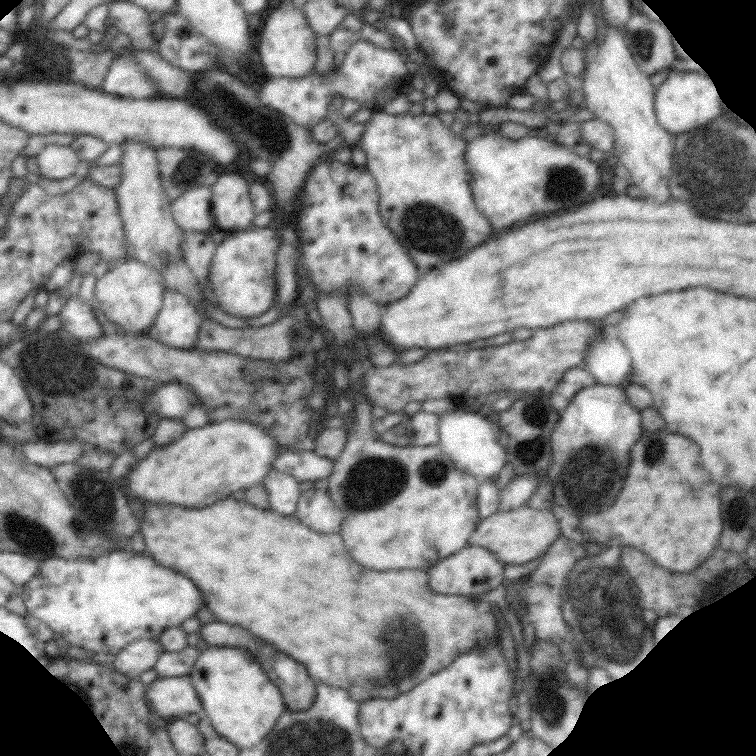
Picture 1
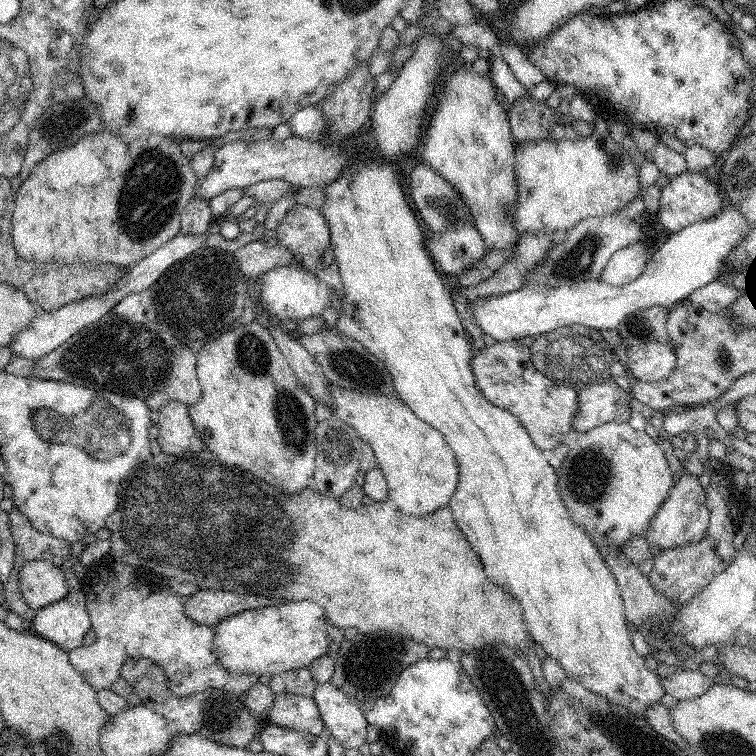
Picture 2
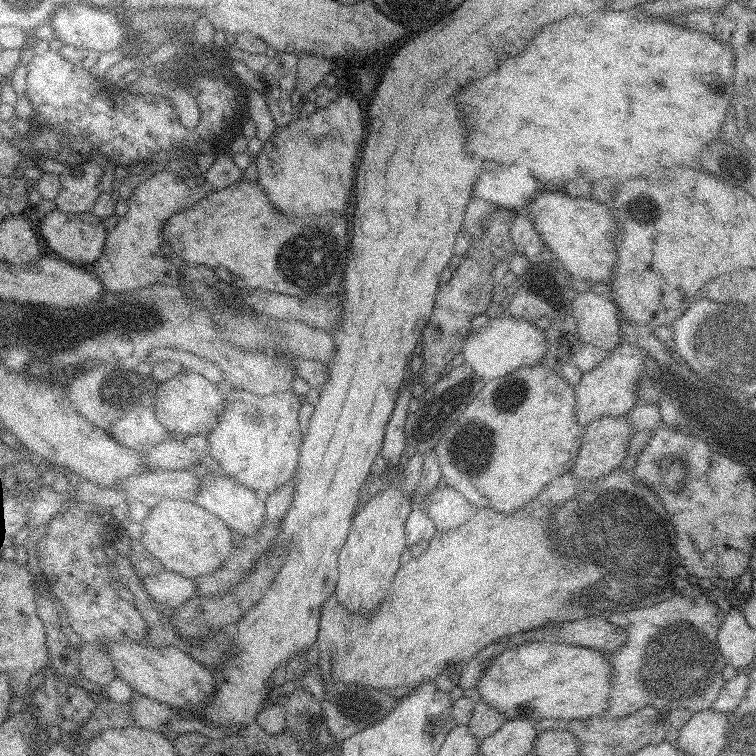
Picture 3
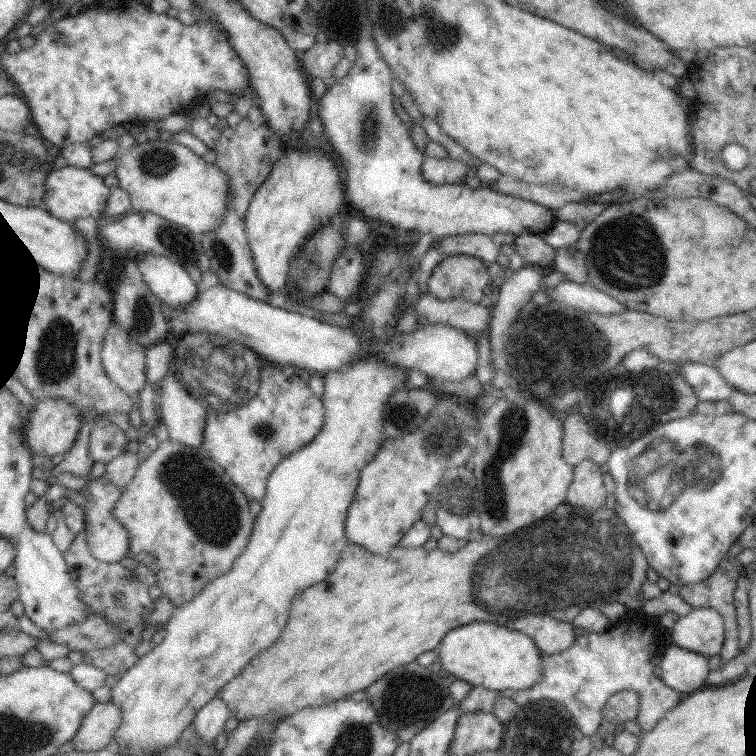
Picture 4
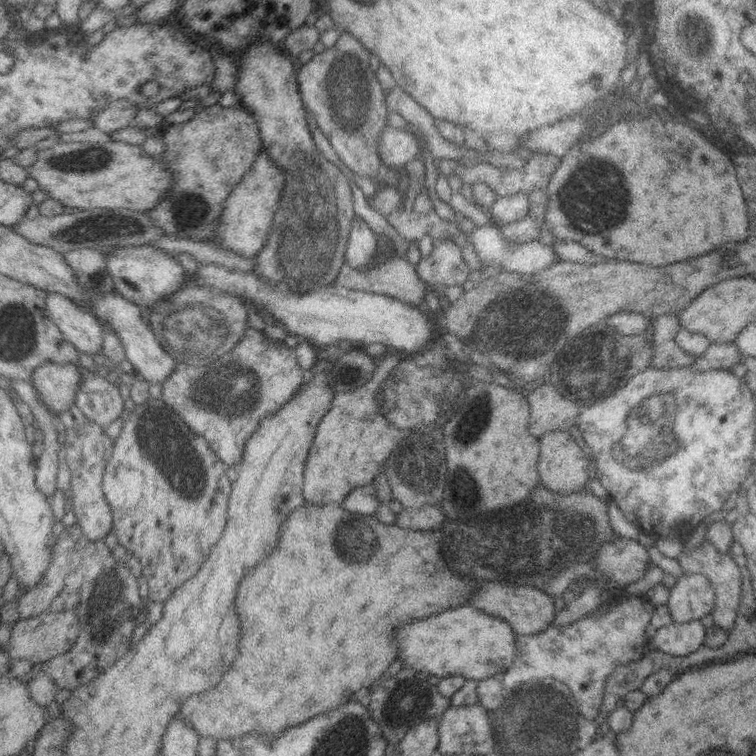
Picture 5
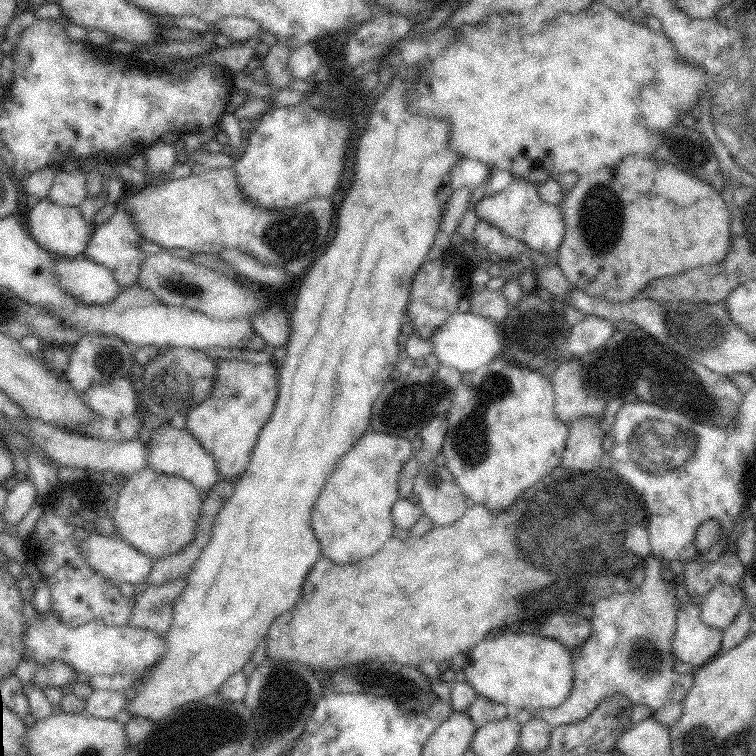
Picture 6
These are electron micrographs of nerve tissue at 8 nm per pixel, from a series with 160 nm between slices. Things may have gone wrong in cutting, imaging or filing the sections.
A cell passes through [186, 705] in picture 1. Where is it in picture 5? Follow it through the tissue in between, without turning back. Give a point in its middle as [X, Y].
[463, 729]

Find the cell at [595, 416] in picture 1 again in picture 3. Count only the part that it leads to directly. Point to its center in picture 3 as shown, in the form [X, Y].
[580, 232]

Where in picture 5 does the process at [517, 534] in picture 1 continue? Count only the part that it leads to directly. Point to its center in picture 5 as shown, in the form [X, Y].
[549, 413]

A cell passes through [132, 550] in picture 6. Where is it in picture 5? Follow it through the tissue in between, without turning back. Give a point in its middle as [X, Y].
[87, 453]

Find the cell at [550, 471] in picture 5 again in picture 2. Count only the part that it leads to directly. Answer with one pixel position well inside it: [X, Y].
[180, 436]

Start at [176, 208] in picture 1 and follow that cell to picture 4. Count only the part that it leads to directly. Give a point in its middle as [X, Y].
[126, 365]

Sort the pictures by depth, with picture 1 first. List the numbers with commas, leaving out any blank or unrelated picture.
1, 3, 6, 2, 4, 5

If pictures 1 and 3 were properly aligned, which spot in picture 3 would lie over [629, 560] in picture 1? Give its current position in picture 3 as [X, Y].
[727, 297]

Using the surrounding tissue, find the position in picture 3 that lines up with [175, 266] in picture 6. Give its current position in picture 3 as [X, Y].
[185, 285]

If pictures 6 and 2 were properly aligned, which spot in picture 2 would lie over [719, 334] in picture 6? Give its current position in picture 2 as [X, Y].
[21, 326]

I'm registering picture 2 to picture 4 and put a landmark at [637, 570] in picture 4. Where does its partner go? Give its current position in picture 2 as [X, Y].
[124, 529]

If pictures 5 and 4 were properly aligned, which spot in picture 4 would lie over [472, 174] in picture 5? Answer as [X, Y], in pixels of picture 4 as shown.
[499, 199]

